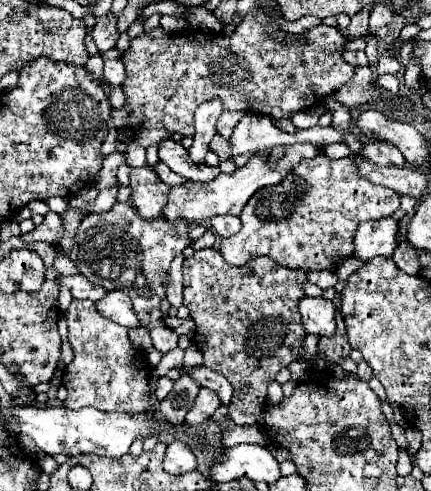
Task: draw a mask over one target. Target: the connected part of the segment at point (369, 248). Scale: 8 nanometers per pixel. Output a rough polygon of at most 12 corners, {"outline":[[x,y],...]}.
{"outline":[[394,217],[360,223],[354,257],[392,257],[398,247]]}

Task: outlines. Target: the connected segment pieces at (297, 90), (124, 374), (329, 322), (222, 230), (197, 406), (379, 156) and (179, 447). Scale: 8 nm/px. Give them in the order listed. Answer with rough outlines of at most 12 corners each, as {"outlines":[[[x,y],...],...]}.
{"outlines":[[[256,7],[234,35],[130,39],[116,129],[194,135],[194,111],[272,119],[354,75],[344,35],[280,33]],[[72,301],[66,409],[144,413],[144,351]],[[304,297],[298,311],[308,333],[336,331],[336,305],[324,297]],[[218,215],[210,219],[210,227],[220,237],[240,231],[240,217]],[[206,387],[186,415],[196,427],[212,419],[220,397]],[[388,141],[366,143],[360,151],[376,165],[404,167],[404,155]],[[188,443],[166,447],[164,471],[182,475],[198,467]]]}

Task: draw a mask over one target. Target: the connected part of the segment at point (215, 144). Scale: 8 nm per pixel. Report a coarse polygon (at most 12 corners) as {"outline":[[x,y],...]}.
{"outline":[[220,135],[212,139],[210,149],[228,161],[232,151],[230,143]]}

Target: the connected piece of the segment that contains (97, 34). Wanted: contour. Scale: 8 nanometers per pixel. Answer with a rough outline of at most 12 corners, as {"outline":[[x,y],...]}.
{"outline":[[112,11],[96,19],[92,39],[100,53],[116,45],[118,17]]}

